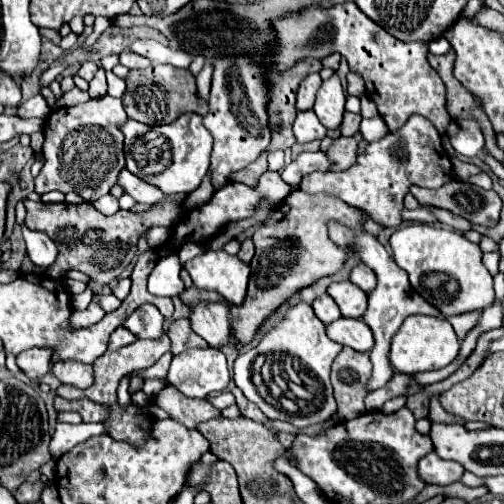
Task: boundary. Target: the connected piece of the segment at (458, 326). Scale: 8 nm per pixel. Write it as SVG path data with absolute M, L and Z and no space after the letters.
M469 311L469 313L459 315L459 317L453 317L449 321L455 327L455 333L459 335L459 339L463 339L465 337L465 331L469 331L469 327L473 327L473 323L477 323L479 317L481 317L479 311Z

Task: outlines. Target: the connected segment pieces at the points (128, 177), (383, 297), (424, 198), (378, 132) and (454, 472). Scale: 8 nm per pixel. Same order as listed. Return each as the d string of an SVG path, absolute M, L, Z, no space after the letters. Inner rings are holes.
M123 169L123 171L119 173L117 185L121 185L121 187L125 189L125 193L129 193L137 203L155 205L157 201L161 201L161 199L165 197L157 187L153 187L153 185L149 185L149 183L145 183L145 181L137 179L137 177L133 177L127 169Z
M329 223L329 235L339 245L351 245L353 253L357 253L363 259L363 263L369 265L375 271L375 275L379 279L379 283L373 289L373 293L369 293L369 307L367 307L367 311L363 315L363 321L375 333L375 347L373 347L373 351L369 355L371 363L373 363L373 379L369 381L369 389L385 387L393 377L393 367L389 363L389 347L391 347L391 339L399 331L401 323L409 315L415 315L415 313L421 313L421 315L441 315L441 313L433 305L425 303L425 299L421 299L421 295L417 295L417 291L413 291L405 271L401 267L397 267L393 257L385 251L385 247L371 233L367 233L367 231L349 231L347 227L341 227L339 223Z
M447 181L439 189L421 189L411 185L411 193L421 205L447 209L483 227L495 227L499 221L501 197L493 189L485 191L473 183Z
M373 117L373 119L363 119L363 123L361 123L361 135L363 135L363 139L365 141L381 141L387 133L389 133L389 129L387 129L387 125L385 125L385 121L381 119L381 117Z
M429 453L419 463L419 475L421 475L421 479L425 479L427 483L435 483L435 485L455 483L463 475L463 471L465 469L461 467L461 463L457 463L457 461L445 461L437 453Z

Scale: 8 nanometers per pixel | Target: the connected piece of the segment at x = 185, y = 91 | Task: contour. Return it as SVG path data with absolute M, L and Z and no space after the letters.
M153 63L147 69L131 71L127 75L127 91L123 95L125 111L129 119L135 119L145 125L163 125L173 123L181 113L199 113L207 115L207 101L197 95L197 81L189 69L177 69L171 65Z

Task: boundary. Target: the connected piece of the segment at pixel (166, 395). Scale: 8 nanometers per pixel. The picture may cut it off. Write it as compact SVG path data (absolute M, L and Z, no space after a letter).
M165 387L161 395L157 395L155 405L167 411L171 419L179 421L189 429L195 429L199 423L217 419L221 415L221 411L209 403L205 397L201 399L185 397L183 393L177 391L177 387Z

